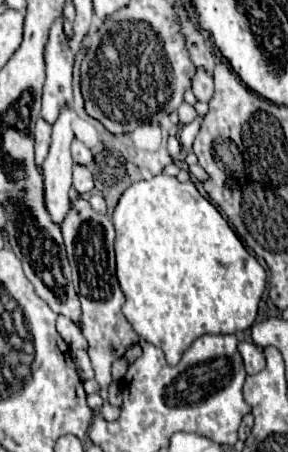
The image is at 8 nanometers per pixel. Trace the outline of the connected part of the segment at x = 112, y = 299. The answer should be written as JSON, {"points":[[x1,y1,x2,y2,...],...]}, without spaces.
{"points":[[71,196,71,212,67,214,63,222,63,240,67,248,67,258,73,270,73,282,75,290,81,300,81,322,83,322,83,336,89,342,89,358,95,370,95,378,101,384,101,396,107,400,107,386,111,384,111,364,121,358,133,344,139,342,139,336,125,320,121,306,125,302,123,292,119,288,117,276,115,276,115,252,113,252,113,240,115,230,113,222,105,214,97,214,87,198,83,196]]}

